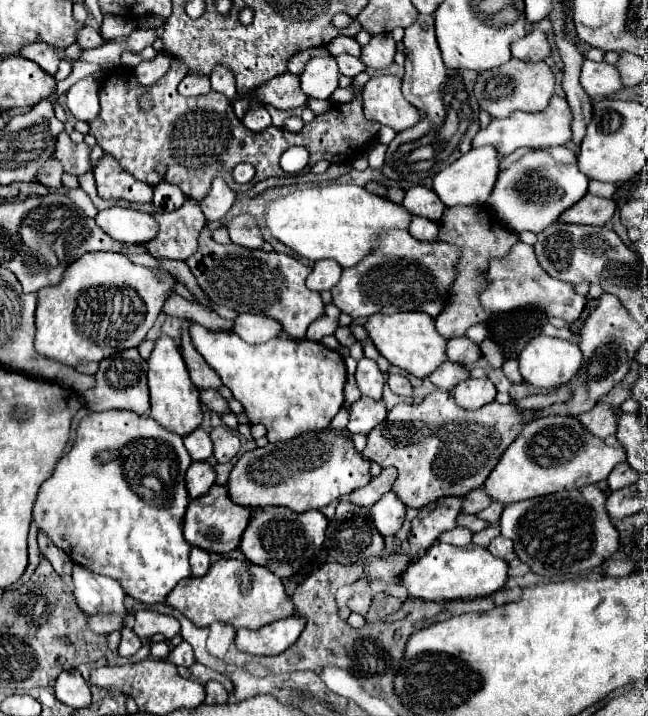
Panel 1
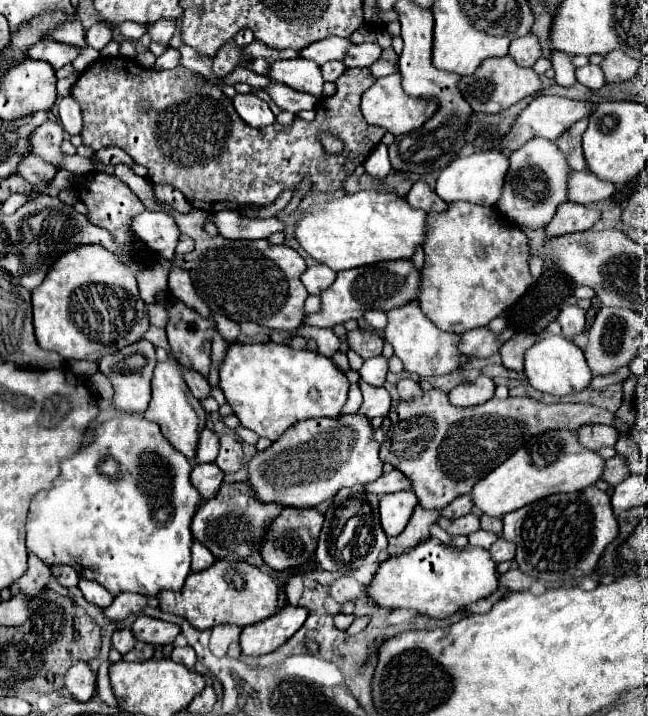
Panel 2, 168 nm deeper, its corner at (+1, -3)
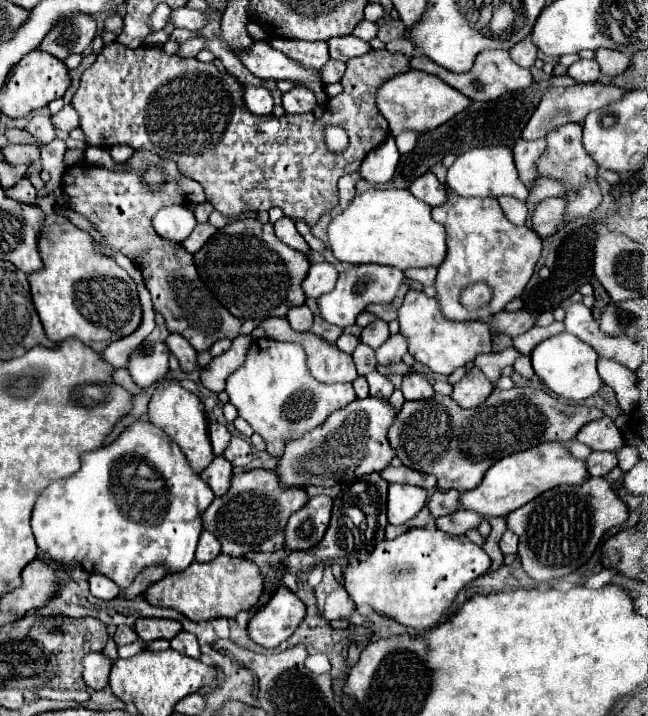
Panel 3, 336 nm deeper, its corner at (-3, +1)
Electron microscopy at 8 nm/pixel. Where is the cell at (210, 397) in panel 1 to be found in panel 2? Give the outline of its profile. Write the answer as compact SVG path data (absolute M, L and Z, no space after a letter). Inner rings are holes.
M182 369L182 373L184 373L184 379L186 379L192 395L194 395L198 401L210 397L210 385L208 385L208 381L206 381L200 373L196 373L196 371L192 371L192 369Z

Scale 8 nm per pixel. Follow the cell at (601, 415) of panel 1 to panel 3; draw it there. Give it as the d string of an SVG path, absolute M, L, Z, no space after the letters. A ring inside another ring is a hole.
M602 417L584 425L578 431L576 441L588 445L592 451L616 451L624 445L624 437L610 417Z

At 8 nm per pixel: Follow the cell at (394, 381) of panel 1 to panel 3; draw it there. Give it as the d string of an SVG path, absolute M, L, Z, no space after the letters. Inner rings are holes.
M418 373L406 375L400 389L402 389L402 393L404 393L404 397L408 401L412 401L412 399L430 399L434 395L432 385L422 375L418 375Z

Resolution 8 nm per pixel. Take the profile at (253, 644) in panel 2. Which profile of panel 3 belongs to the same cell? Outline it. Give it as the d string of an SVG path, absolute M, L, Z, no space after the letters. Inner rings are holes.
M278 587L270 601L260 607L250 623L248 635L262 647L278 647L304 619L304 603L286 587Z

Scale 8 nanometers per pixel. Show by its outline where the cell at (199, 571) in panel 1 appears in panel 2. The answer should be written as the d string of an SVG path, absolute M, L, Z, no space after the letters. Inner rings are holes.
M194 541L194 545L192 545L192 571L204 571L204 569L212 567L214 561L216 559L212 557L212 553L204 545Z

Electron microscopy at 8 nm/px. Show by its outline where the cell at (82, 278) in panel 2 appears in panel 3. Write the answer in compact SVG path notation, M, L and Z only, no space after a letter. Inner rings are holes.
M54 192L38 199L44 211L44 225L40 227L40 259L44 267L28 275L34 307L44 325L46 337L60 343L76 337L94 351L104 351L112 341L130 335L142 321L142 307L138 301L136 283L112 259L92 251L92 237L74 227L66 217L54 213Z

